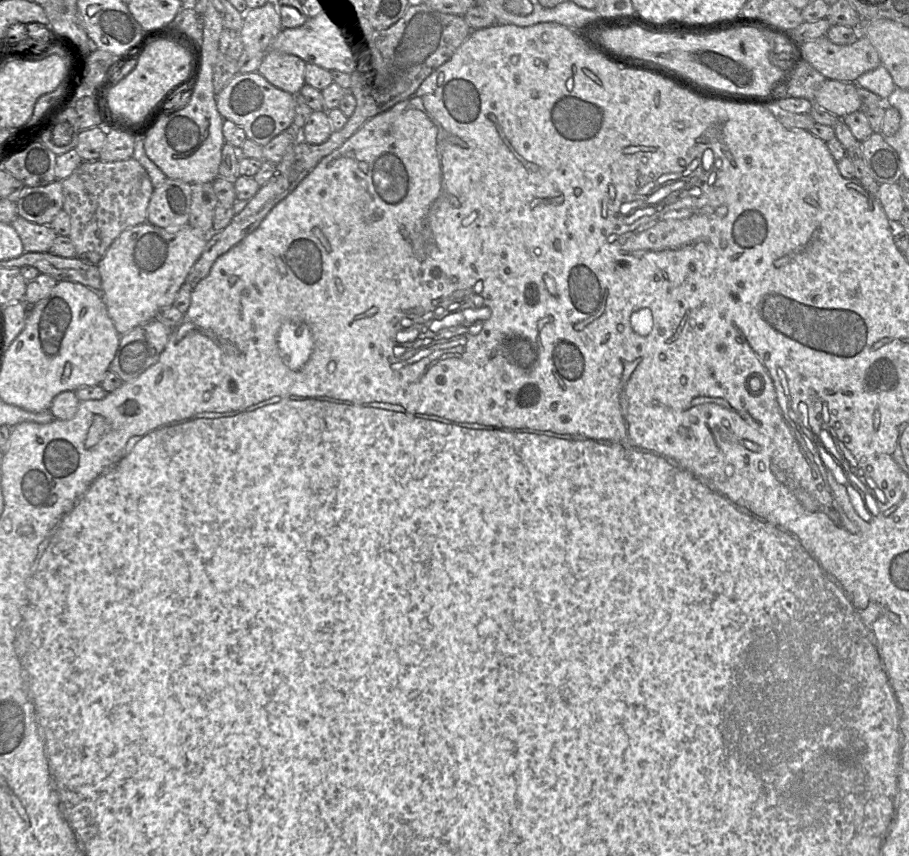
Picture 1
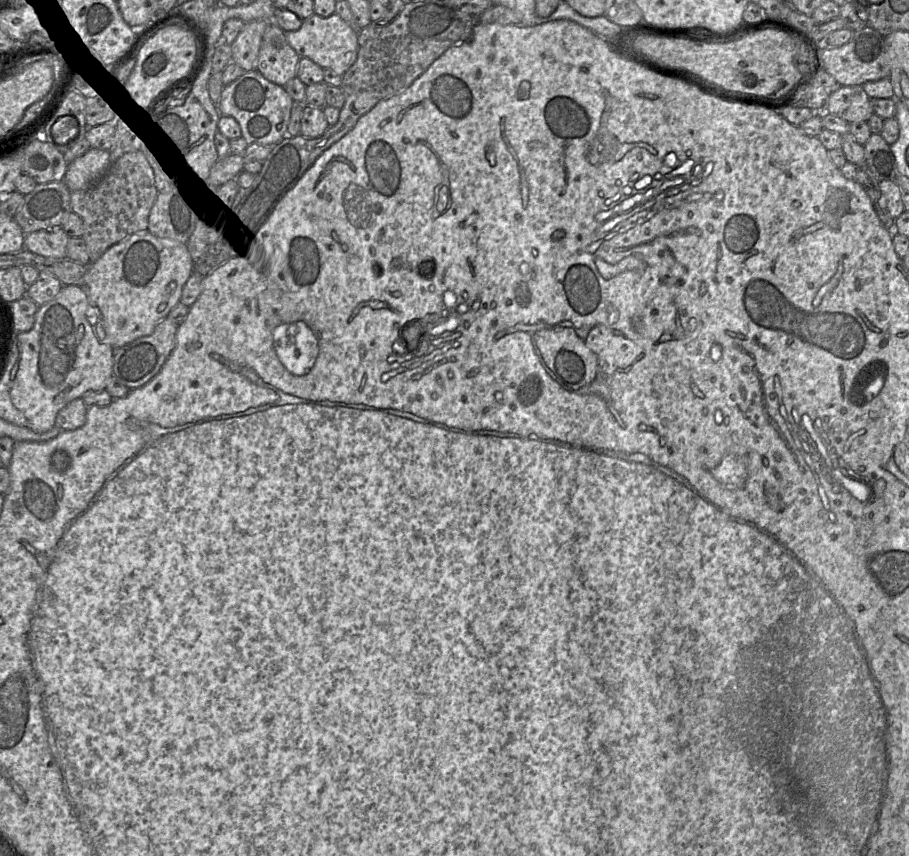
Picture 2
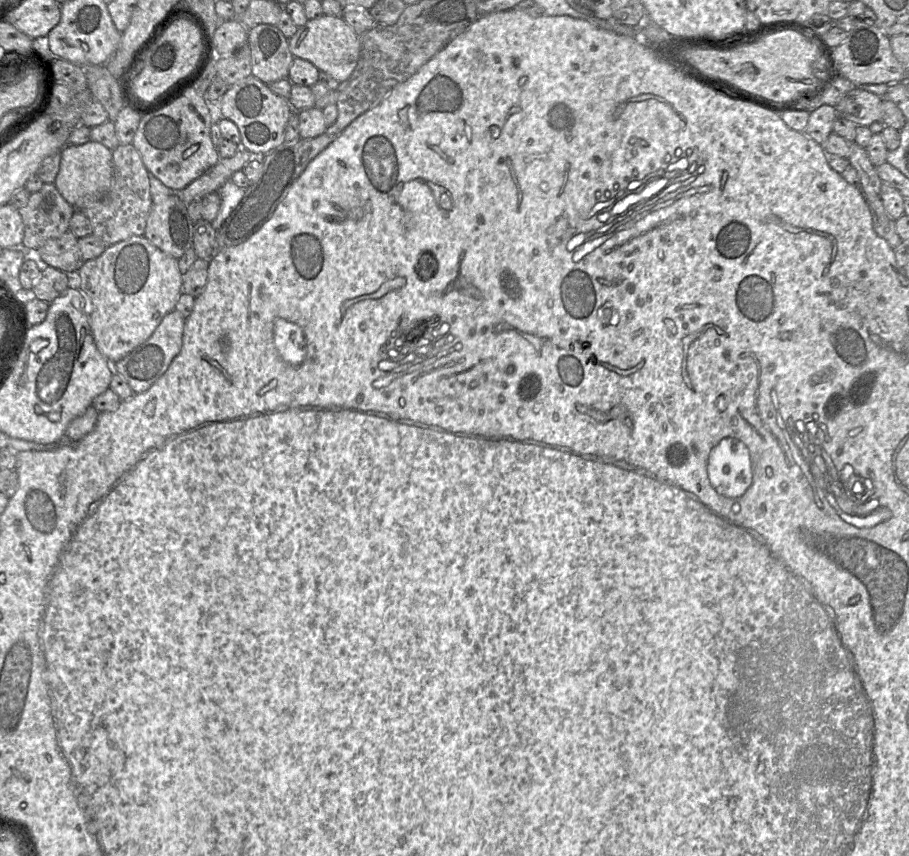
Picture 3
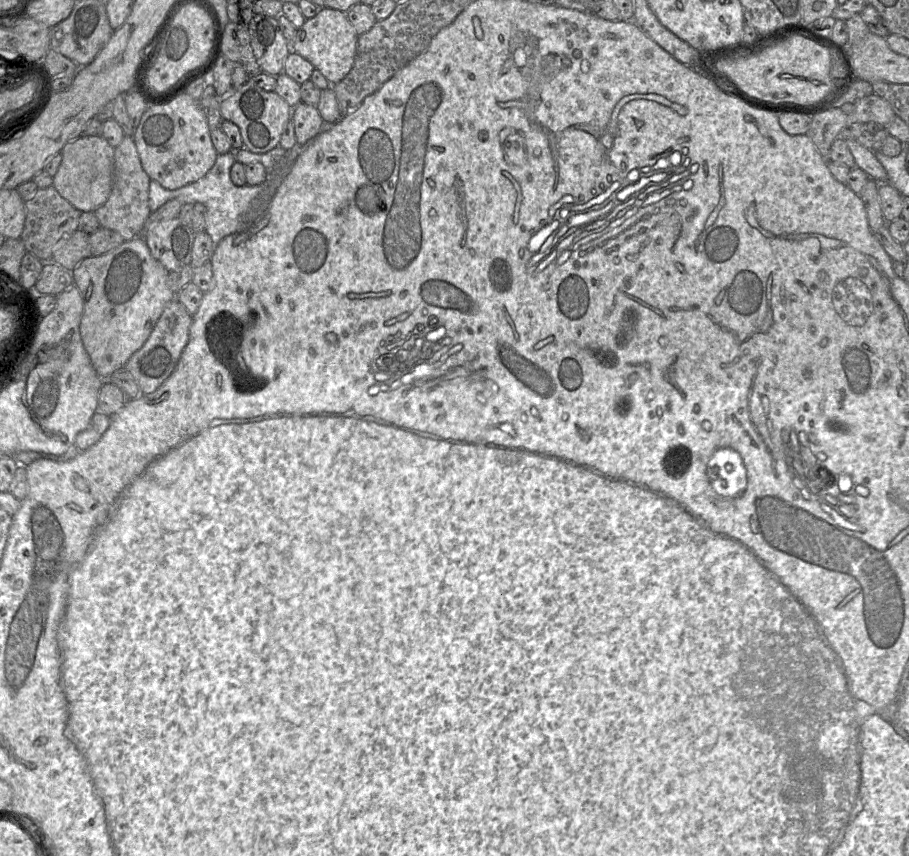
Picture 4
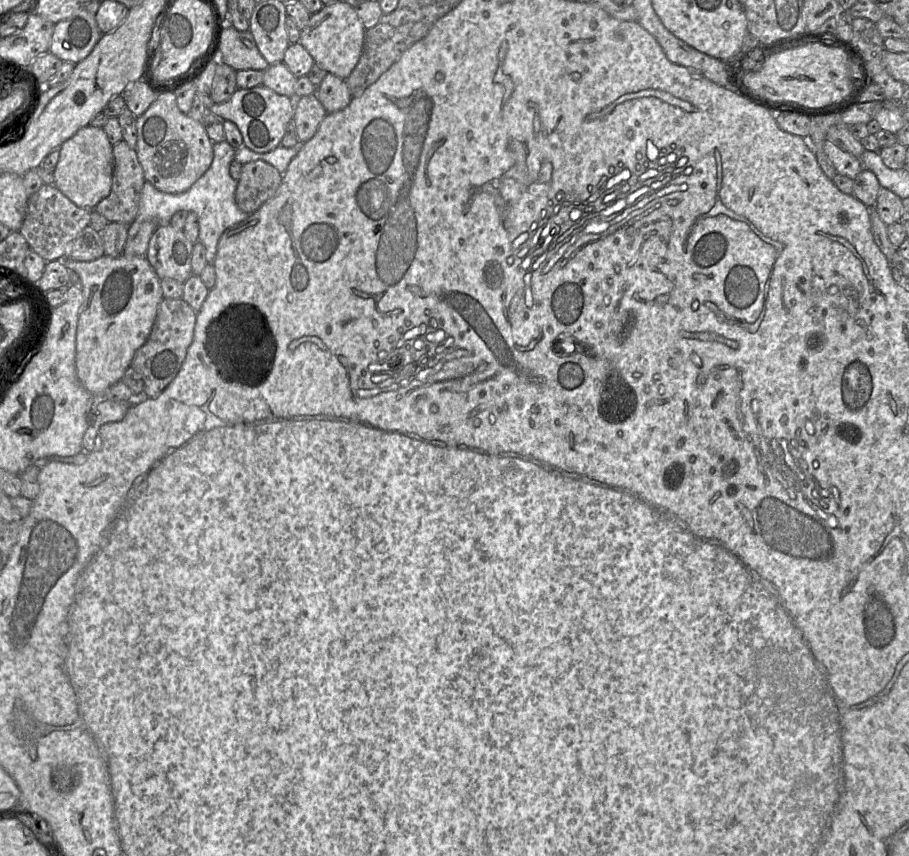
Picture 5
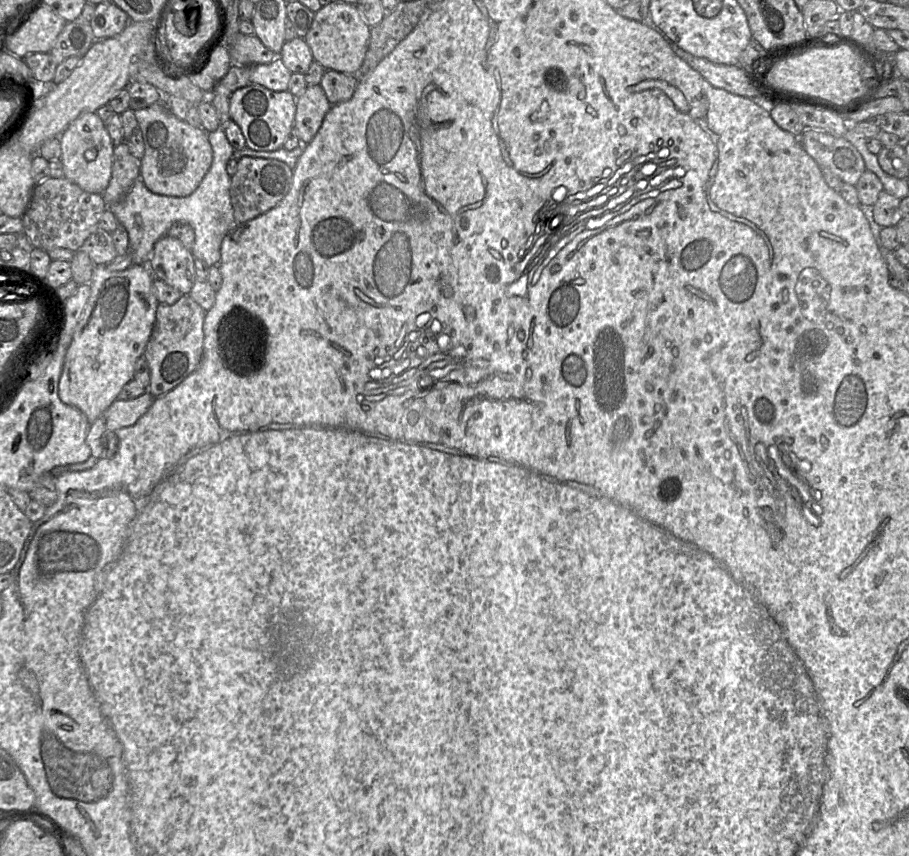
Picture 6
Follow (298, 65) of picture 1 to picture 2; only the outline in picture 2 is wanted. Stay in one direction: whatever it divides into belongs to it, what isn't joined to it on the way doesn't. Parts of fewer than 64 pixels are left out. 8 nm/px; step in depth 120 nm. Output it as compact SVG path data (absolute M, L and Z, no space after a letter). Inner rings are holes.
M270 24L263 34L257 70L270 82L284 86L297 75L299 54L290 46L286 32Z

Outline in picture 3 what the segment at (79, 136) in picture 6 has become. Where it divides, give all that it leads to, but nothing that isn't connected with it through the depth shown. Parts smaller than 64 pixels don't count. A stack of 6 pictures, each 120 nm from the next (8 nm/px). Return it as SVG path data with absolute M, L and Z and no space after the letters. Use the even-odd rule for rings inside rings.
M99 142L66 145L61 150L60 169L54 185L62 197L76 209L85 209L100 200L110 189L113 179L112 151Z

